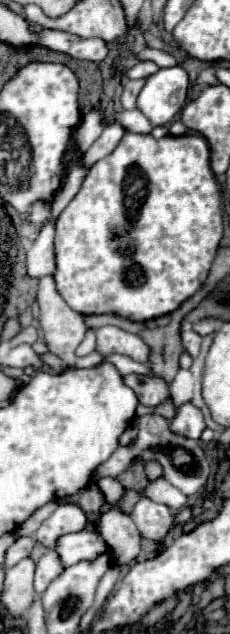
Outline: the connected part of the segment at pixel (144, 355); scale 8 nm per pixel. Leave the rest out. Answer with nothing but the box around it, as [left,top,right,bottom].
[96,325,150,363]

